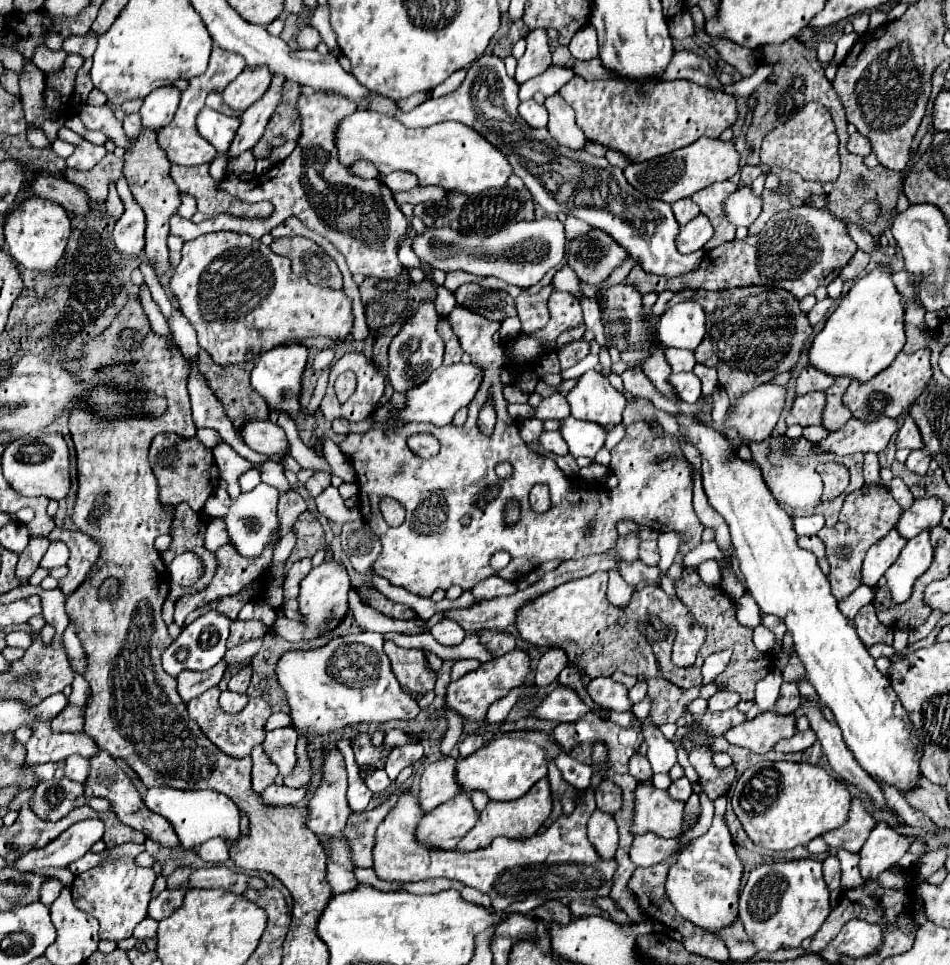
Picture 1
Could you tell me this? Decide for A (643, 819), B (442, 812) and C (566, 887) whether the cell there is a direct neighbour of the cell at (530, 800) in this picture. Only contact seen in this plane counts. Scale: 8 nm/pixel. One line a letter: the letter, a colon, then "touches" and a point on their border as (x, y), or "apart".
A: apart
B: touches (467, 831)
C: touches (493, 841)

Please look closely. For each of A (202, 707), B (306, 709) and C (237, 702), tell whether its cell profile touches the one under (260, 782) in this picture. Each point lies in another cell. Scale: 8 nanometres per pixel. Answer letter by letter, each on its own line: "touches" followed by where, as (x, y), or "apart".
A: touches (253, 747)
B: apart
C: apart

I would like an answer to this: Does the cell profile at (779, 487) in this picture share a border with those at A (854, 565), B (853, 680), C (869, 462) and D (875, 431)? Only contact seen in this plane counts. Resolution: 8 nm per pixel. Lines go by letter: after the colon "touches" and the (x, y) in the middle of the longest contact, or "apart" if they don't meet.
A: touches (841, 506)
B: touches (769, 490)
C: touches (862, 469)
D: touches (835, 454)

